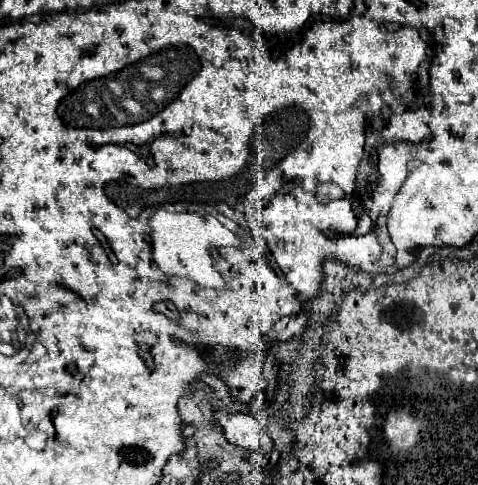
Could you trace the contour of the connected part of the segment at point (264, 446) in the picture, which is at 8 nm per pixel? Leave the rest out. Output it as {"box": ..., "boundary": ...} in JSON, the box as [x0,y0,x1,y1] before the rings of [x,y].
{"box":[214,410,272,452],"boundary":[[[214,410],[216,420],[222,424],[226,438],[242,448],[256,450],[256,452],[270,452],[272,450],[272,440],[258,422],[248,412],[228,412],[228,410]]]}

